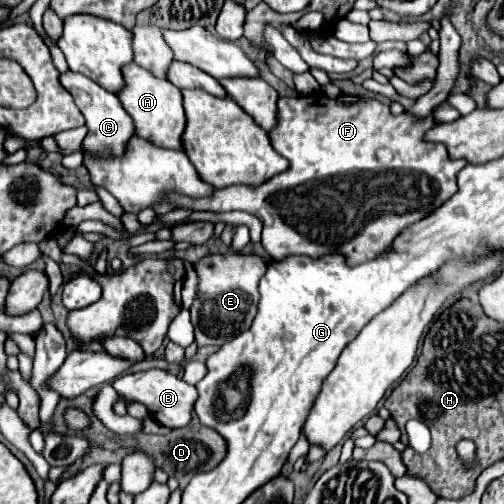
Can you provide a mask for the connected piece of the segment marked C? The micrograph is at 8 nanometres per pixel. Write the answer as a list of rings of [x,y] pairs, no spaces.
[[[66,71],[60,75],[60,85],[64,85],[64,89],[68,89],[68,93],[74,97],[74,103],[78,105],[78,109],[82,111],[84,119],[86,119],[86,127],[88,127],[88,135],[84,139],[84,151],[86,153],[94,153],[100,157],[112,157],[112,155],[122,155],[128,139],[134,133],[134,123],[128,117],[128,113],[122,109],[118,97],[106,89],[102,89],[100,85],[96,85],[92,79],[80,75],[80,73],[72,73]]]

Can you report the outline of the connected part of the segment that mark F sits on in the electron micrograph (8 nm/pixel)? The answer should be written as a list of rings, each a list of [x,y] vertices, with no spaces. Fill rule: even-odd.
[[[322,91],[296,97],[278,99],[278,123],[276,129],[268,133],[270,143],[276,153],[290,161],[290,167],[284,173],[268,179],[260,187],[232,185],[228,189],[216,189],[212,197],[172,197],[172,205],[156,205],[156,215],[166,215],[174,209],[192,209],[192,211],[248,211],[262,219],[262,245],[266,253],[282,261],[288,255],[308,255],[322,257],[326,253],[342,253],[350,267],[364,261],[376,259],[384,253],[392,239],[408,225],[420,221],[438,209],[456,193],[456,175],[464,169],[464,161],[448,159],[446,147],[442,143],[422,141],[426,129],[436,125],[432,117],[414,119],[408,113],[392,115],[388,105],[378,99],[360,99],[354,103],[340,103],[326,97]],[[378,149],[386,149],[392,161],[378,161]]]

